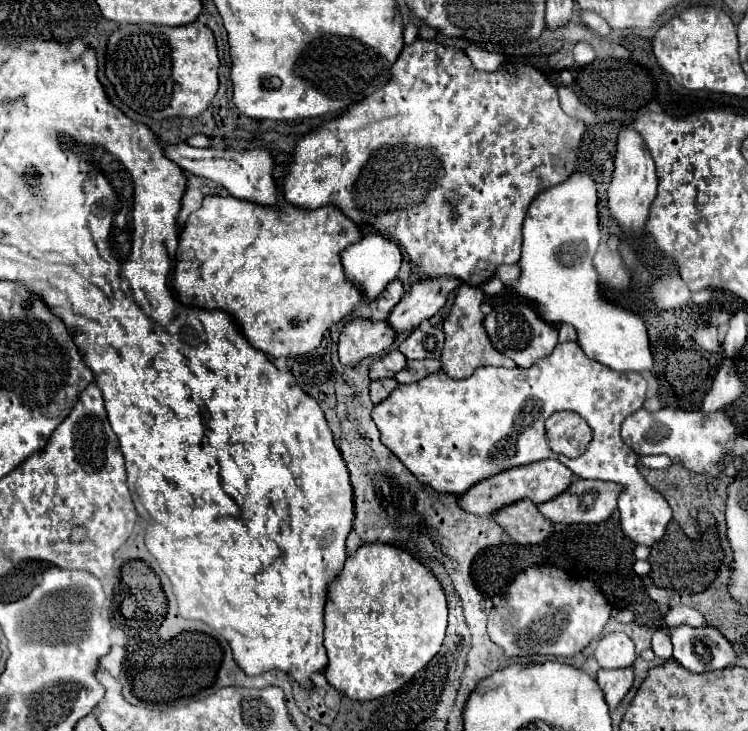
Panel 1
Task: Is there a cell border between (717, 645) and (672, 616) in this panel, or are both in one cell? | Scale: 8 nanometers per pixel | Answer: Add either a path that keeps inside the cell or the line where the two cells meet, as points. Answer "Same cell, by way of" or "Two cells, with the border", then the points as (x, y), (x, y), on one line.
Two cells, with the border (666, 627), (674, 627), (680, 624), (689, 624), (690, 626), (695, 627), (700, 627), (704, 625)

